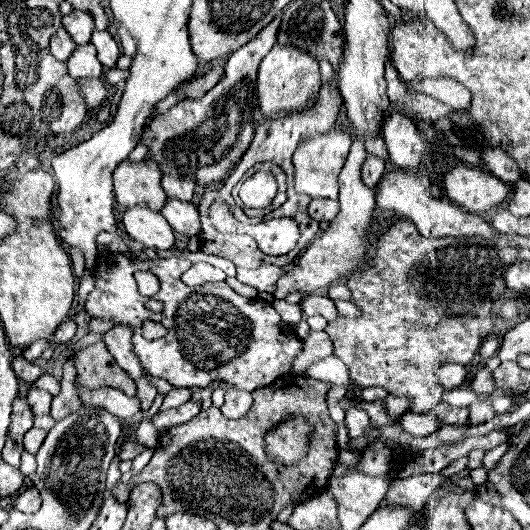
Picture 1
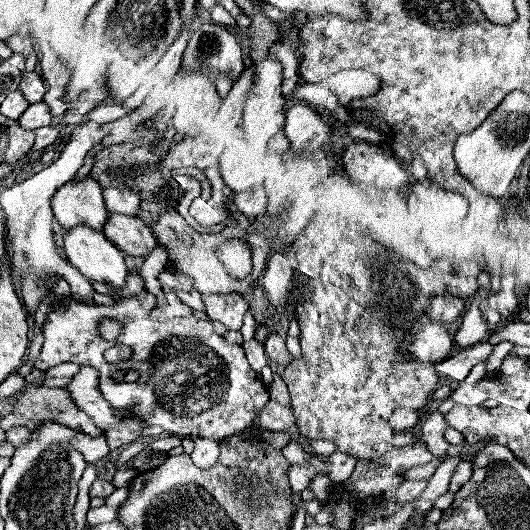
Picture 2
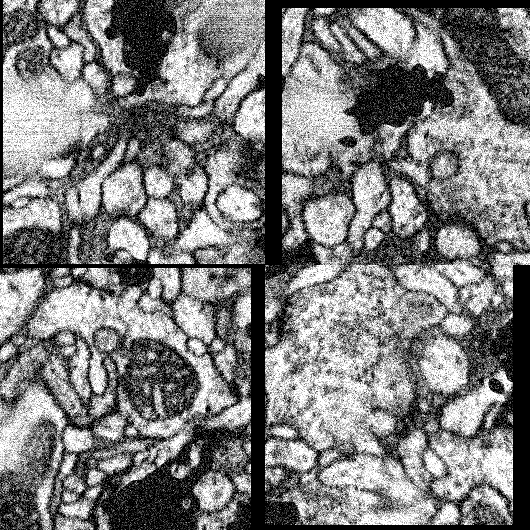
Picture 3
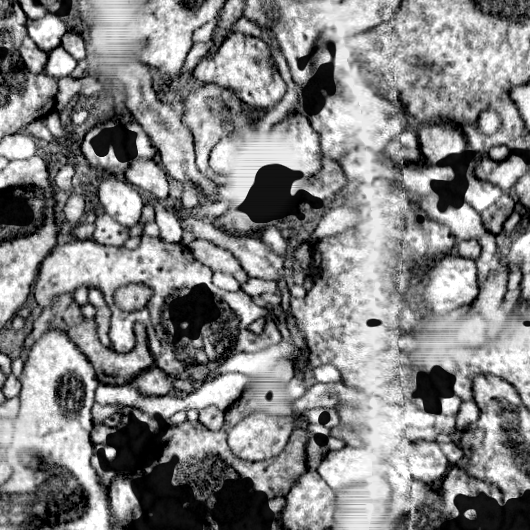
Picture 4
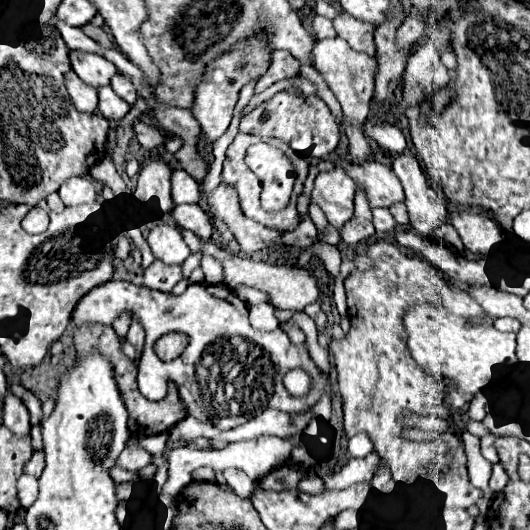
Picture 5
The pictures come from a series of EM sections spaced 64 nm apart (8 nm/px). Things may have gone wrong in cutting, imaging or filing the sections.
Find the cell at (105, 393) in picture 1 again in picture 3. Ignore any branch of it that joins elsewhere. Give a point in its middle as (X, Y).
(76, 440)

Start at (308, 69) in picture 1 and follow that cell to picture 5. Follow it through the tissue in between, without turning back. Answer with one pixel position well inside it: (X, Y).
(305, 122)

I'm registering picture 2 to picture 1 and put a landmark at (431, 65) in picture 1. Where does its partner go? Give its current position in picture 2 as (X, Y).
(335, 60)

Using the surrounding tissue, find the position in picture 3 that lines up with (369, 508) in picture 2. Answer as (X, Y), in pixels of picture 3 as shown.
(330, 509)

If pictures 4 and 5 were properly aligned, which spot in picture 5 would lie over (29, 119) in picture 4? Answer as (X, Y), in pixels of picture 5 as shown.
(84, 163)

